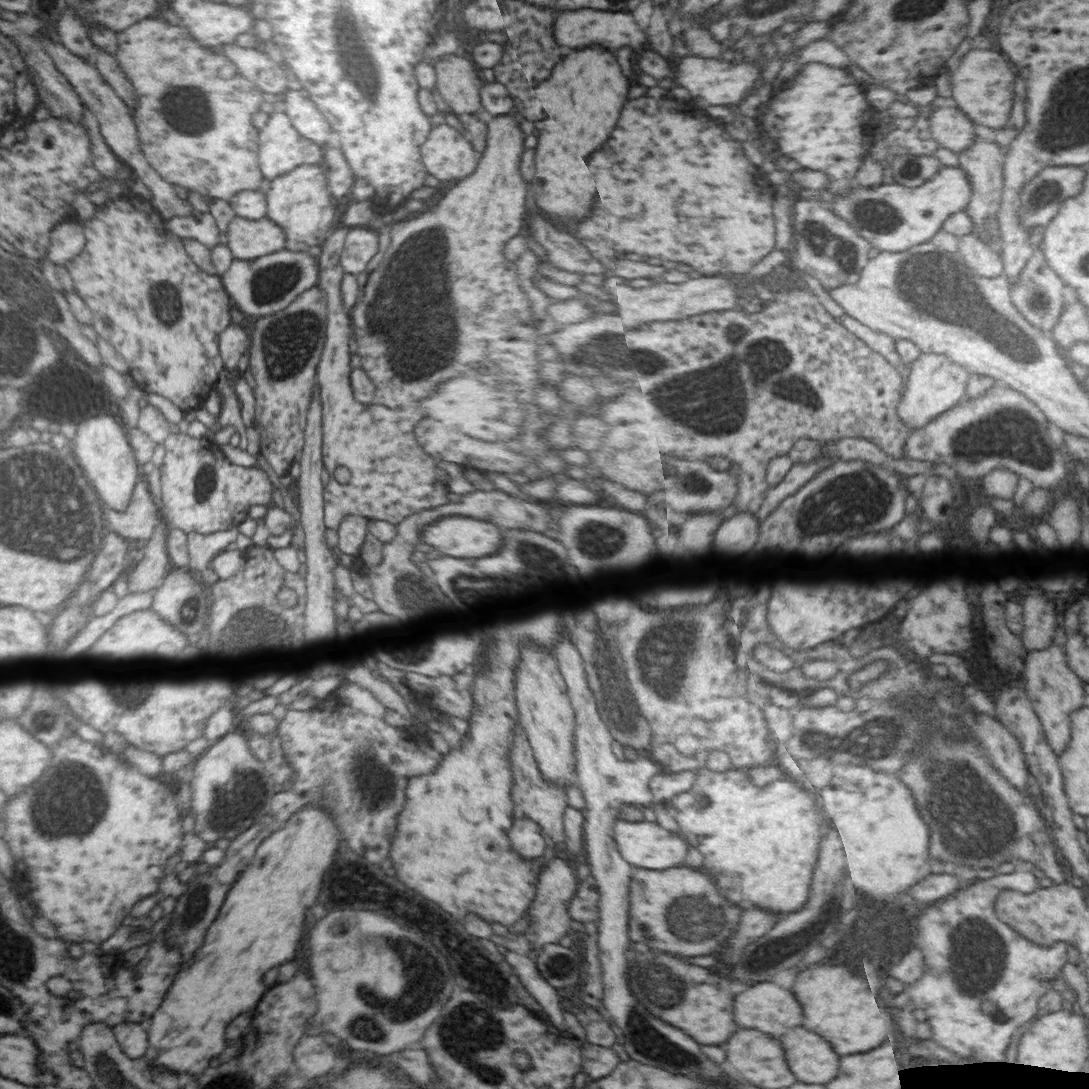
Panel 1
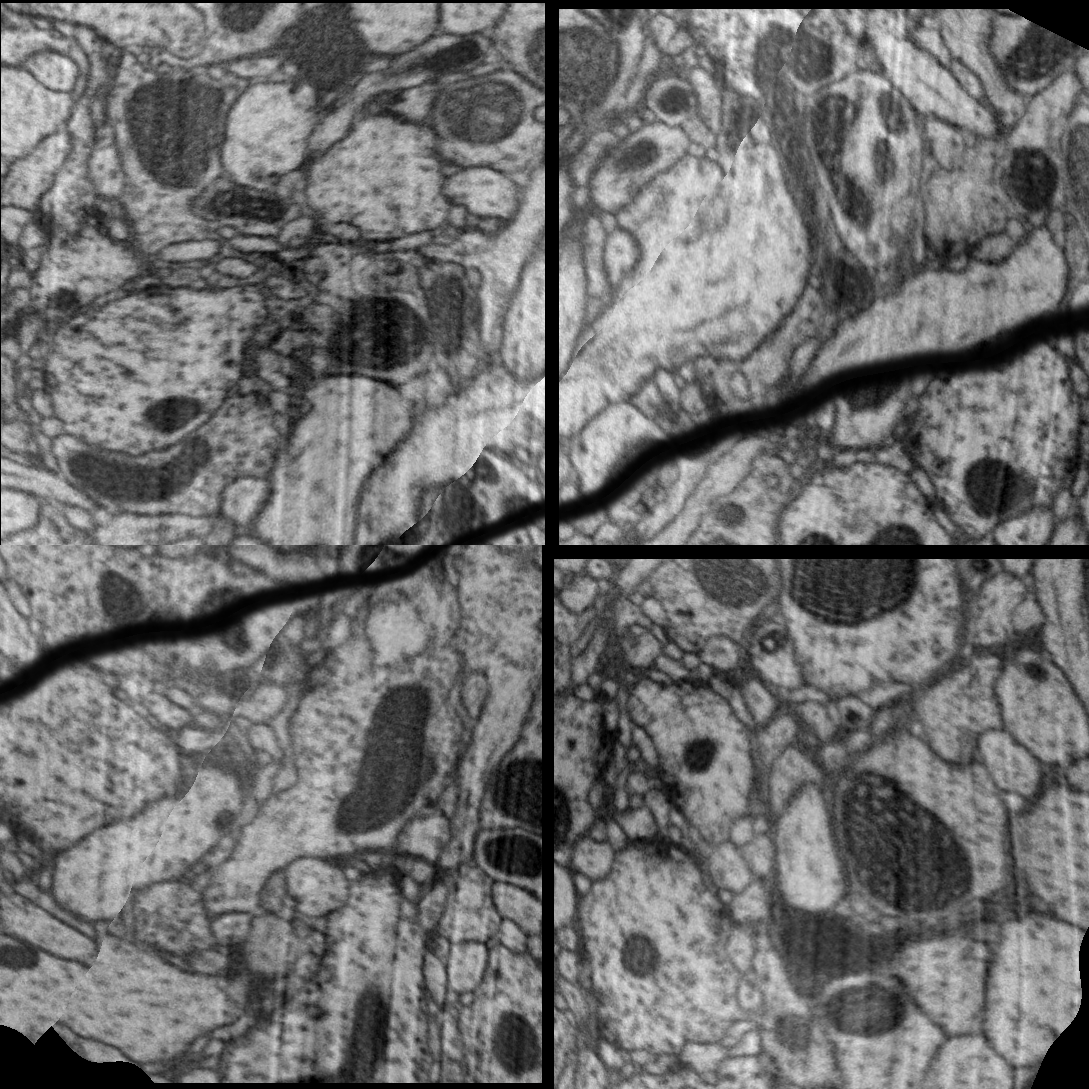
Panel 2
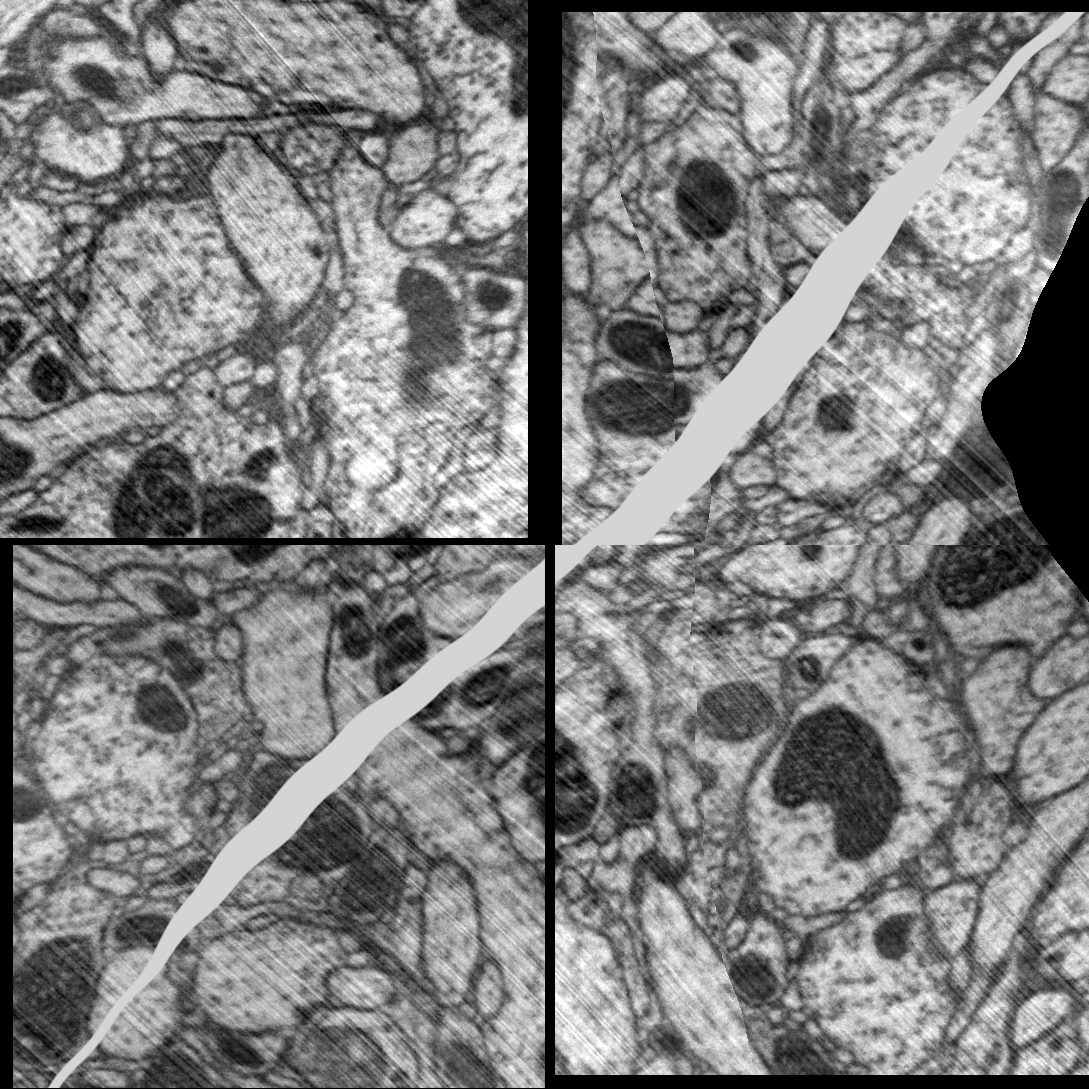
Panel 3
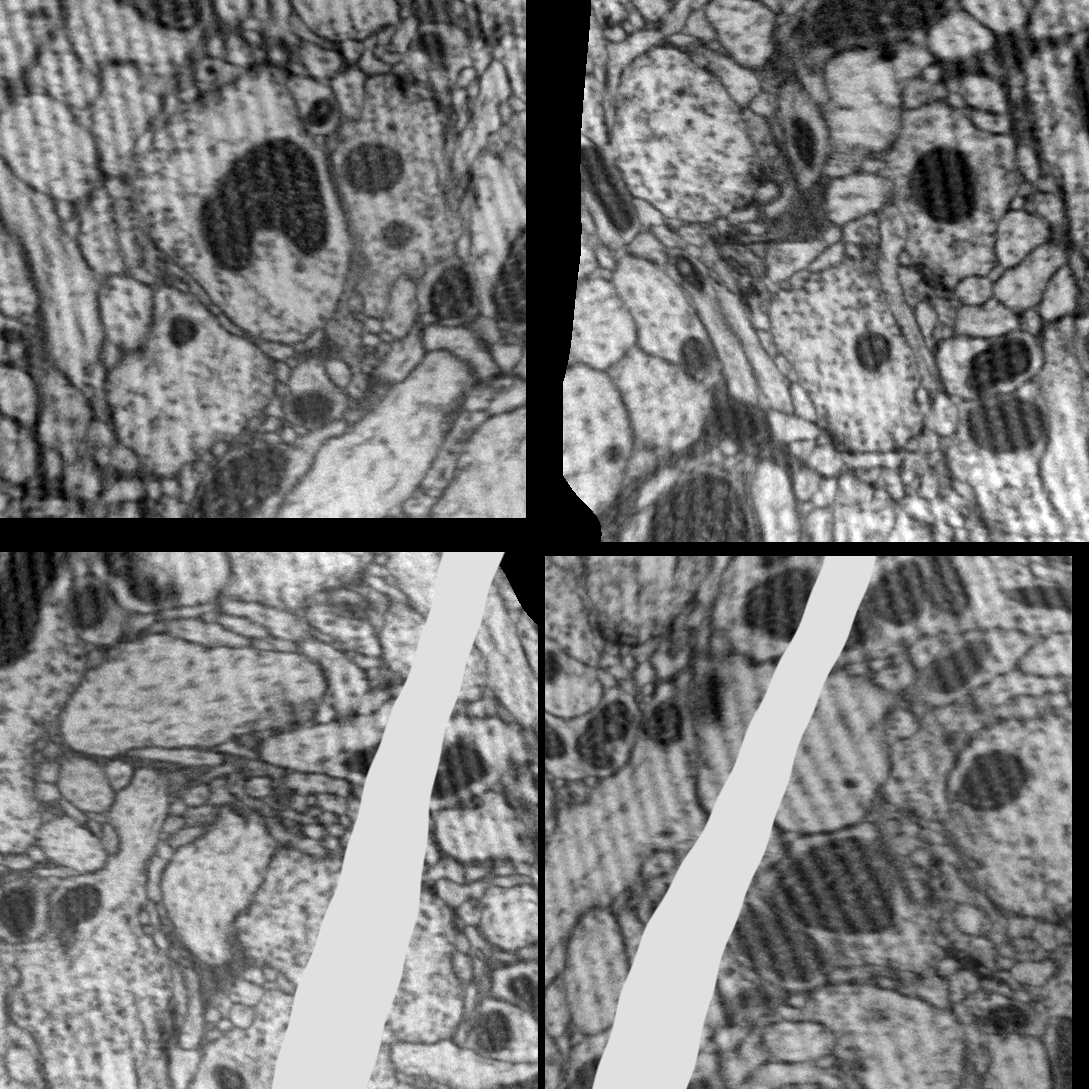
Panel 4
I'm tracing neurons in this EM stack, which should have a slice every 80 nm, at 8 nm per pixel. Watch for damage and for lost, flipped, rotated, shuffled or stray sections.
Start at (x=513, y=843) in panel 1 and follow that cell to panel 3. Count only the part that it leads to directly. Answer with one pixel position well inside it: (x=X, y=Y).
(x=489, y=995)

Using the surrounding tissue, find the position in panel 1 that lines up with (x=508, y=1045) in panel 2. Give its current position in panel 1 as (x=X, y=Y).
(x=194, y=97)

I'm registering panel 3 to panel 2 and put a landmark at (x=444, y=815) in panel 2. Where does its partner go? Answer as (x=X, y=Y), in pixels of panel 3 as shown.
(x=511, y=330)

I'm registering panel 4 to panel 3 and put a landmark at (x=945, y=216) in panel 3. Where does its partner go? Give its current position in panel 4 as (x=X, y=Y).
(x=706, y=177)

